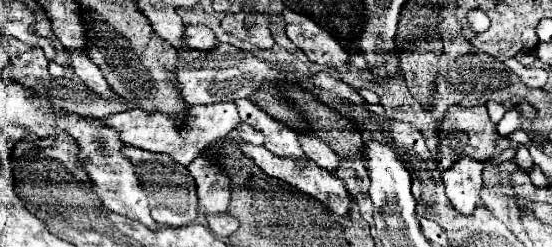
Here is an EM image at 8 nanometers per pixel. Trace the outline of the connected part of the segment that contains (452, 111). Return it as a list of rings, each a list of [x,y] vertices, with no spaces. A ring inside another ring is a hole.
[[[451,105],[441,121],[439,127],[439,169],[445,171],[449,169],[455,161],[459,161],[459,157],[463,157],[463,153],[467,153],[467,157],[477,159],[477,161],[489,161],[495,145],[497,145],[497,137],[499,133],[495,131],[497,125],[491,121],[487,107],[485,105],[477,105],[477,107],[461,107],[461,105]]]

